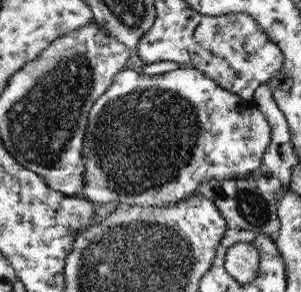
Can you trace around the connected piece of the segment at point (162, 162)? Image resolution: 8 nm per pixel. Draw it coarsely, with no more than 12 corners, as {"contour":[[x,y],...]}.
{"contour":[[196,67],[115,74],[84,196],[164,207],[246,178],[267,117]]}

